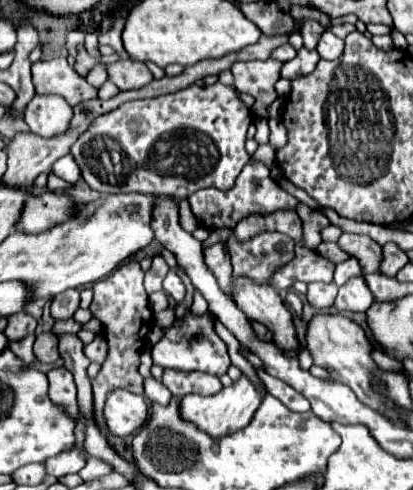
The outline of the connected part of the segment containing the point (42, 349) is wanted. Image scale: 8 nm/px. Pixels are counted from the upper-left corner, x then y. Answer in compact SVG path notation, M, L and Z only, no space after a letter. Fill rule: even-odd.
M51 331L39 333L33 353L37 357L39 363L47 363L47 365L55 365L59 363L59 351L57 351L57 337Z

